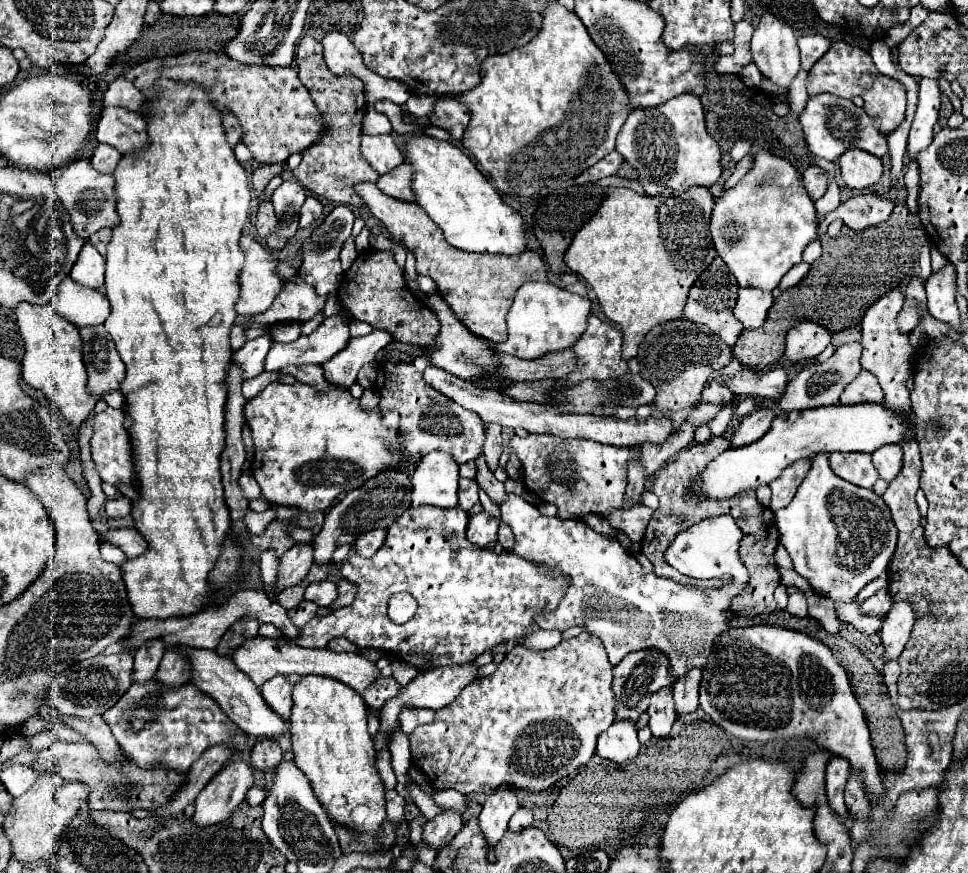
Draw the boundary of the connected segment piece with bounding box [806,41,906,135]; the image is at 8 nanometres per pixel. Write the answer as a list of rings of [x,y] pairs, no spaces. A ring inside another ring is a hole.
[[[838,41],[808,71],[808,81],[806,81],[808,95],[812,97],[812,95],[818,95],[818,93],[836,93],[838,97],[844,97],[844,99],[852,99],[852,97],[860,95],[864,99],[864,111],[874,119],[876,129],[882,135],[888,135],[904,121],[906,89],[900,81],[896,81],[888,75],[870,71],[872,67],[874,67],[874,63],[872,63],[872,57],[870,57],[868,51],[864,51],[860,47],[852,47],[844,41]]]

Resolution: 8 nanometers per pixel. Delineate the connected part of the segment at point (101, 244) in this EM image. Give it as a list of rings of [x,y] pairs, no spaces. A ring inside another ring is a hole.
[[[108,227],[96,231],[96,233],[92,233],[92,235],[88,237],[88,243],[90,243],[92,247],[96,247],[102,255],[106,255],[106,245],[108,245],[108,241],[110,241],[110,229],[108,229]]]

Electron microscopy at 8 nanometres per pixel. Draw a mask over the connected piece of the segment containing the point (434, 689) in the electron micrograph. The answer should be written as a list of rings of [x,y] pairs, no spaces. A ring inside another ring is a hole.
[[[460,665],[460,667],[436,667],[436,669],[428,669],[428,671],[422,671],[416,679],[412,679],[408,685],[402,687],[402,691],[388,699],[384,703],[384,707],[380,709],[380,729],[378,733],[372,737],[374,739],[374,747],[376,751],[382,751],[382,749],[388,749],[390,745],[390,737],[396,729],[400,729],[400,713],[404,709],[422,709],[422,707],[430,707],[430,709],[442,709],[446,705],[450,705],[458,695],[460,691],[476,679],[476,667],[470,667],[470,665]]]

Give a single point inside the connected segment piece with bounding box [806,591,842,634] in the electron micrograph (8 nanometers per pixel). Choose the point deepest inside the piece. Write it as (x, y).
(822, 609)

